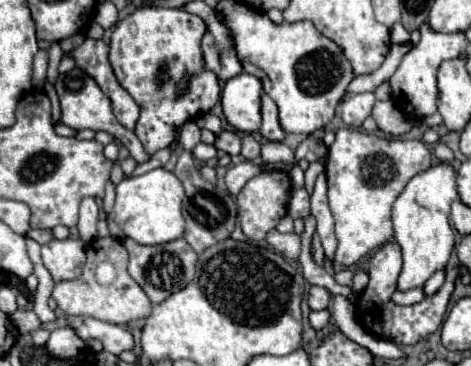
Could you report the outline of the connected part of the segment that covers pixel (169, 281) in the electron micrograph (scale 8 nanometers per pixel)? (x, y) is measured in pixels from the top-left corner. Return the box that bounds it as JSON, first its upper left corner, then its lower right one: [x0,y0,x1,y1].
[123,238,197,304]

